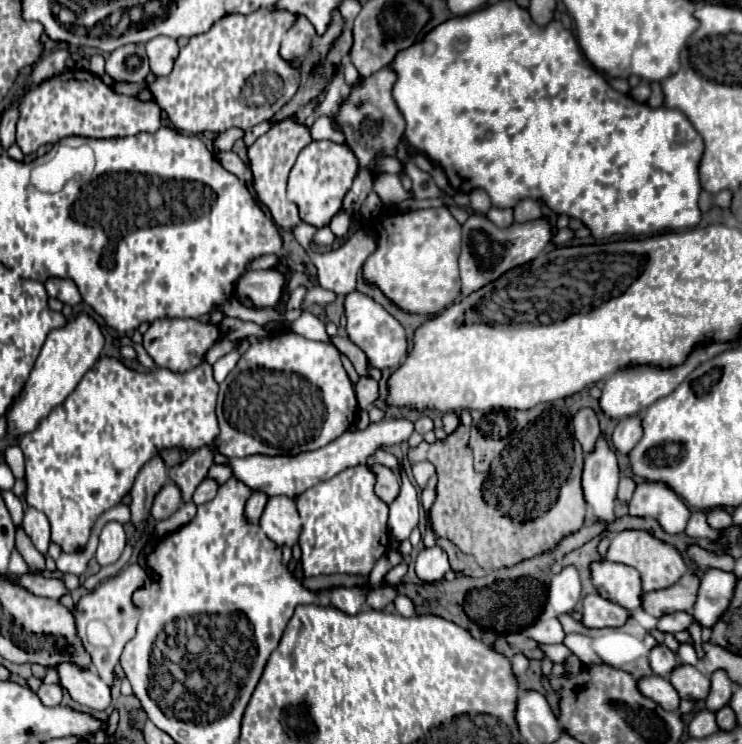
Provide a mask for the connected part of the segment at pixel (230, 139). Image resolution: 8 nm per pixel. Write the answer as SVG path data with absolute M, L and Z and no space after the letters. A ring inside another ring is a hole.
M230 128L230 130L224 130L224 132L220 132L216 138L214 138L214 150L230 150L232 148L232 144L236 142L236 140L240 140L244 136L244 132L240 130L240 128Z

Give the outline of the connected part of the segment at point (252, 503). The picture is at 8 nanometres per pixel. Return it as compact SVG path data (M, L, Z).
M254 492L250 496L250 500L246 502L246 516L254 522L258 522L258 518L262 516L264 508L266 508L266 502L268 502L268 496L264 492Z

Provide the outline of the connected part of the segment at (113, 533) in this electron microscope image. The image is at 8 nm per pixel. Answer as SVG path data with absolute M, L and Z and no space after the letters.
M108 522L100 534L100 544L96 550L96 562L100 566L108 566L114 564L120 554L124 552L124 544L126 544L126 532L122 528L120 522Z

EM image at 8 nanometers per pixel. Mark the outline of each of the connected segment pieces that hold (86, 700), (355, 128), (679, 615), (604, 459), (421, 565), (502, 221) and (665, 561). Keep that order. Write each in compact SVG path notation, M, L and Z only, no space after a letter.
M60 662L52 666L60 678L60 686L70 692L70 696L92 710L106 710L110 706L110 690L100 676L90 670L82 668L74 662Z
M382 68L368 78L360 76L360 84L350 86L348 98L340 102L332 114L332 126L344 134L344 144L350 146L350 150L358 158L358 170L368 170L374 180L380 176L376 172L378 156L396 156L398 144L404 136L404 118L392 98L394 80L396 74L390 68Z
M674 612L674 614L662 616L658 622L658 628L662 632L680 632L680 630L686 630L690 624L698 624L698 620L690 612Z
M600 434L592 452L584 458L582 488L588 506L604 522L614 522L614 502L618 490L618 460L610 438Z
M440 546L434 548L424 548L418 554L416 560L416 574L424 584L436 584L444 580L444 574L450 570L448 556Z
M492 206L486 216L488 216L488 220L494 222L498 228L506 228L506 226L510 226L510 224L514 222L510 208L496 208L496 206Z
M622 530L622 532L616 532L612 536L610 548L606 552L606 560L610 560L610 562L626 562L628 566L636 568L640 572L640 576L642 576L642 588L646 592L658 590L658 588L668 588L674 582L678 582L680 576L684 576L688 572L688 566L686 566L682 554L678 552L678 548L654 538L646 530Z

